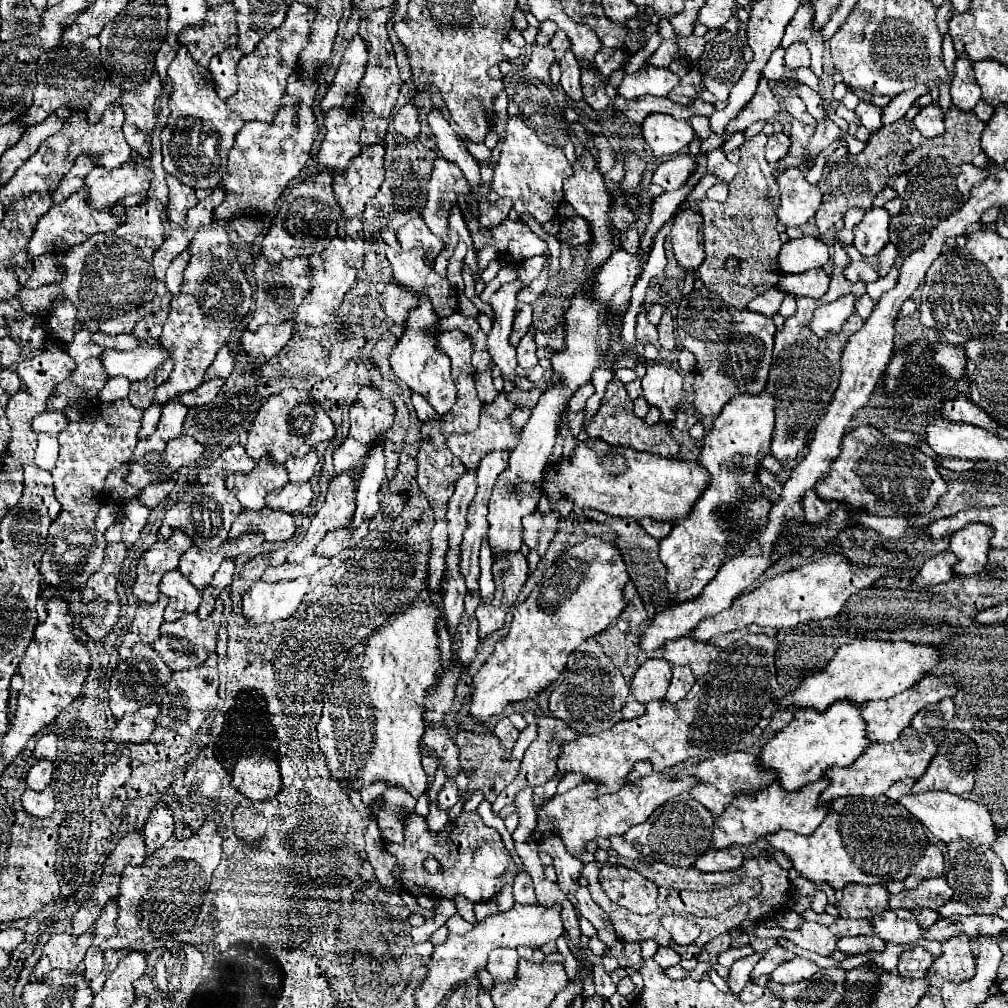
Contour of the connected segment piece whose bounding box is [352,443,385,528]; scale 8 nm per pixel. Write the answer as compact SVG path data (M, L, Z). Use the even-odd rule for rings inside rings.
M383 445L371 449L369 457L365 459L365 467L359 479L356 491L356 510L352 519L352 528L357 528L364 520L371 522L379 511L379 487L385 477L385 457Z

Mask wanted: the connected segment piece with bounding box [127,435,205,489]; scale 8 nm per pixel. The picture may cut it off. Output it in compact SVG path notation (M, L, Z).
M181 435L177 439L171 439L163 453L149 453L131 463L127 483L135 485L137 489L153 483L163 483L171 479L171 475L181 467L193 467L203 457L205 455L201 443L189 435Z

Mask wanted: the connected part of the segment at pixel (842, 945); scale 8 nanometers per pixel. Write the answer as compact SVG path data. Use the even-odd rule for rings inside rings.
M867 935L867 937L841 937L837 941L837 949L843 951L843 953L849 953L849 955L855 955L855 953L869 953L869 951L875 951L875 953L881 953L885 949L885 941L883 939L877 939L875 935Z

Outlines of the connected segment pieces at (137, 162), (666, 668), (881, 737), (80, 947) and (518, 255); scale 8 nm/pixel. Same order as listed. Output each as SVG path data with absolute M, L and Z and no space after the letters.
M131 151L129 163L121 165L121 169L113 169L113 173L101 171L101 167L95 167L87 175L87 187L89 187L89 205L95 209L105 209L119 199L133 195L133 193L145 193L151 183L149 165L137 151Z
M665 659L645 661L635 677L631 679L631 693L639 703L665 699L667 687L671 683L671 665Z
M925 675L923 679L919 679L913 687L909 687L907 691L891 697L891 699L885 699L885 701L869 701L869 703L863 703L859 709L861 709L861 717L867 725L867 739L871 743L889 743L889 741L895 741L899 737L899 733L911 725L911 719L913 715L923 709L925 705L929 703L935 703L935 701L941 701L945 697L953 697L957 693L957 681L953 677L933 677L933 675Z
M57 933L49 939L47 947L43 949L41 959L37 961L35 969L33 969L33 979L37 983L45 981L45 975L49 975L51 971L63 971L65 975L77 975L85 971L83 959L87 949L91 947L93 937L89 933L83 933L79 937L79 943L71 941L71 935L67 933Z
M505 219L491 229L491 235L497 245L509 241L507 249L499 247L499 259L503 259L505 263L523 263L535 255L543 255L543 251L547 249L547 243L537 237L521 219Z

